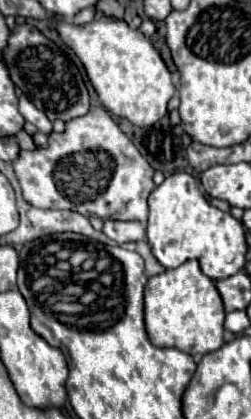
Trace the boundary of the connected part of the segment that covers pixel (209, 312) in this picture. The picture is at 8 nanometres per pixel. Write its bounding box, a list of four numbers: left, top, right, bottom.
[145,260,225,354]

